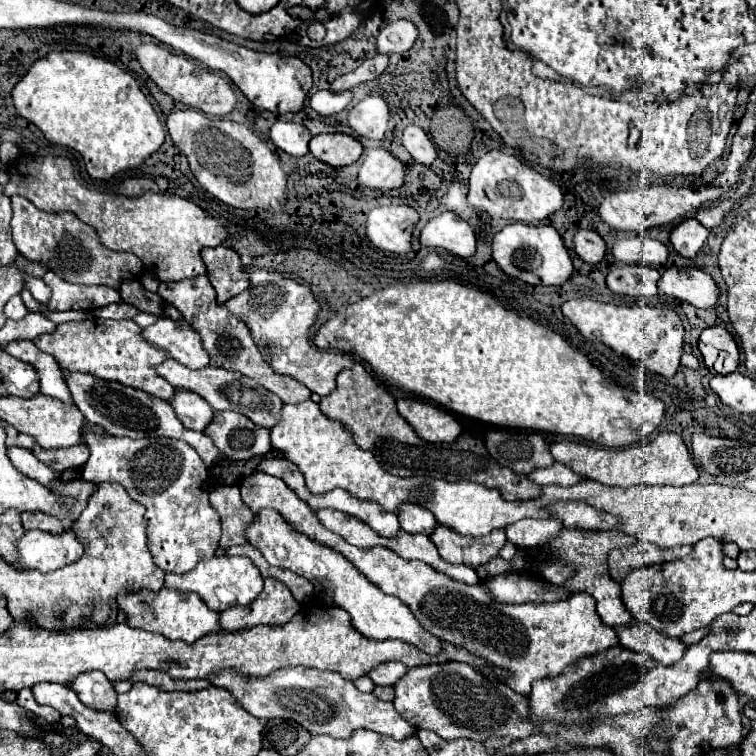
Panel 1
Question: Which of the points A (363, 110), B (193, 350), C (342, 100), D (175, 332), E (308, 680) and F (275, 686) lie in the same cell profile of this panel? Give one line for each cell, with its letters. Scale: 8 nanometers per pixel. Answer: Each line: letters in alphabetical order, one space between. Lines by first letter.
A
B D
C
E F

